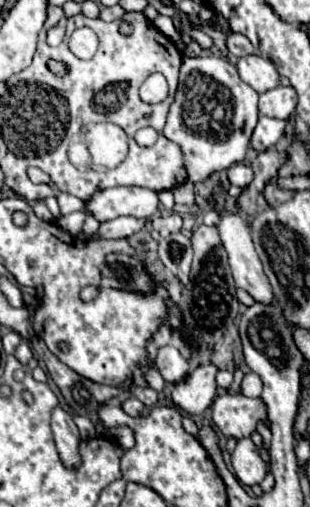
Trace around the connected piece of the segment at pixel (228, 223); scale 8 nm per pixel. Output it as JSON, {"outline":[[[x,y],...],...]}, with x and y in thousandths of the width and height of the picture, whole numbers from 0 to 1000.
{"outline":[[[713,420],[706,460],[713,475],[739,499],[739,523],[758,562],[797,574],[829,598],[881,602],[887,582],[874,558],[842,527],[842,511],[823,499],[803,440],[777,424]]]}

